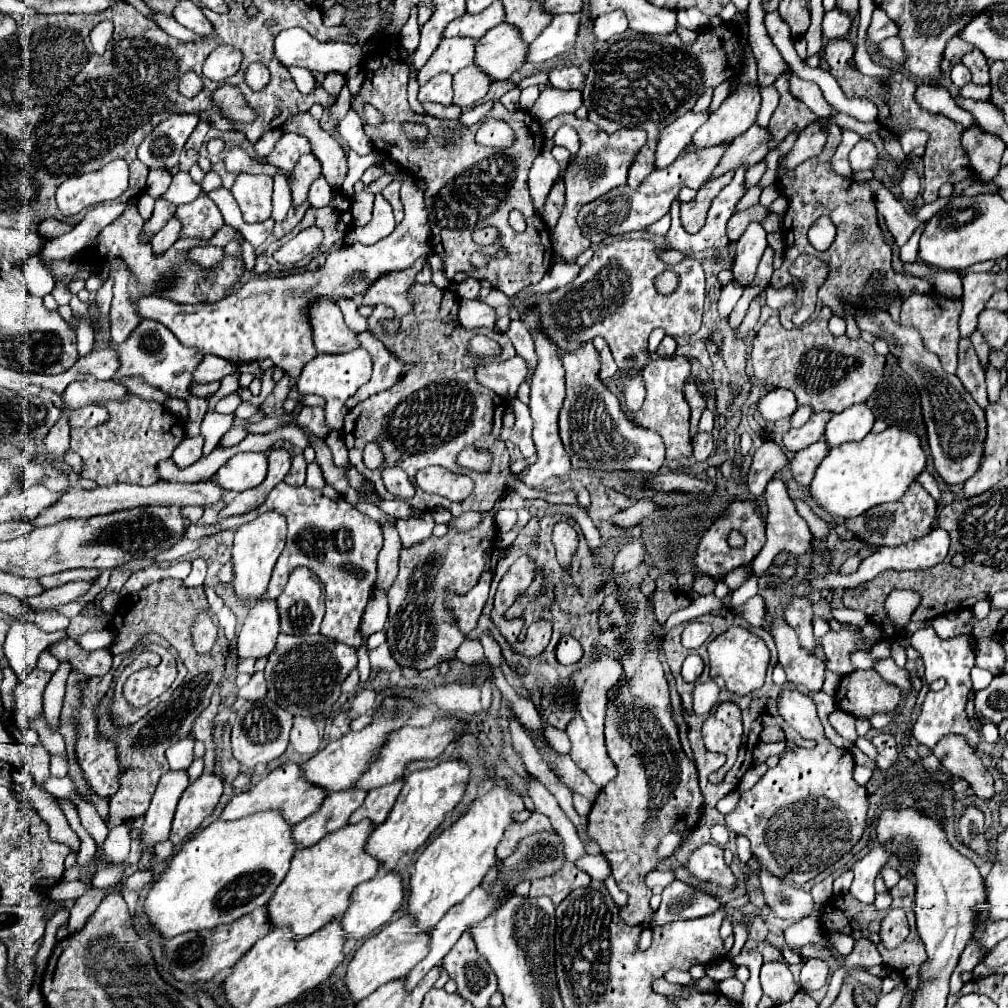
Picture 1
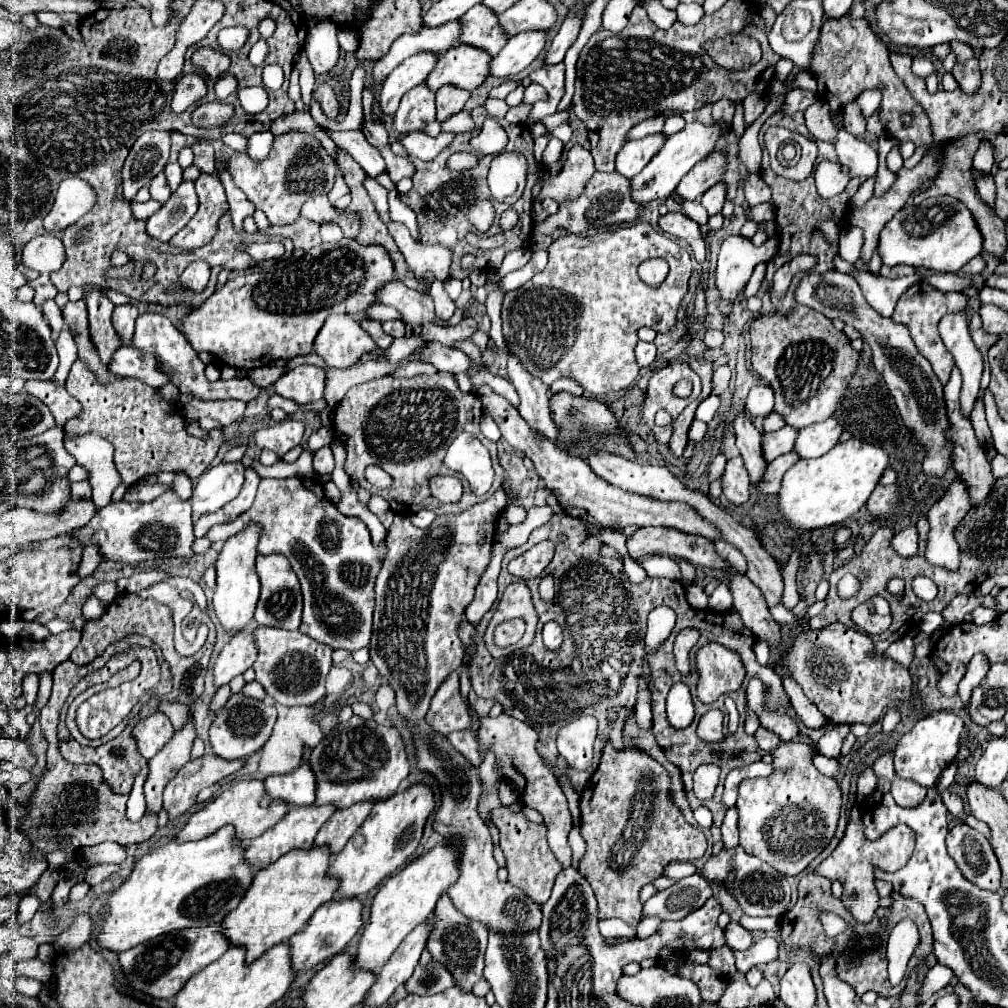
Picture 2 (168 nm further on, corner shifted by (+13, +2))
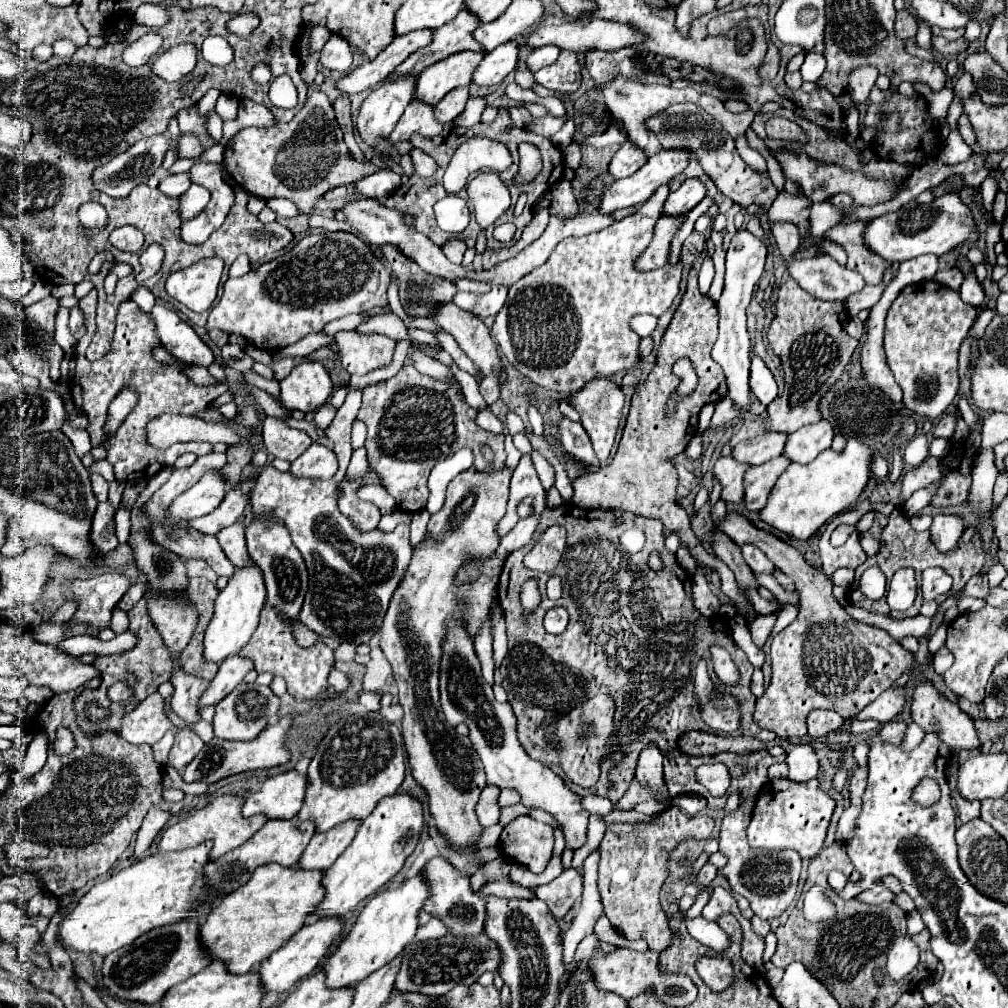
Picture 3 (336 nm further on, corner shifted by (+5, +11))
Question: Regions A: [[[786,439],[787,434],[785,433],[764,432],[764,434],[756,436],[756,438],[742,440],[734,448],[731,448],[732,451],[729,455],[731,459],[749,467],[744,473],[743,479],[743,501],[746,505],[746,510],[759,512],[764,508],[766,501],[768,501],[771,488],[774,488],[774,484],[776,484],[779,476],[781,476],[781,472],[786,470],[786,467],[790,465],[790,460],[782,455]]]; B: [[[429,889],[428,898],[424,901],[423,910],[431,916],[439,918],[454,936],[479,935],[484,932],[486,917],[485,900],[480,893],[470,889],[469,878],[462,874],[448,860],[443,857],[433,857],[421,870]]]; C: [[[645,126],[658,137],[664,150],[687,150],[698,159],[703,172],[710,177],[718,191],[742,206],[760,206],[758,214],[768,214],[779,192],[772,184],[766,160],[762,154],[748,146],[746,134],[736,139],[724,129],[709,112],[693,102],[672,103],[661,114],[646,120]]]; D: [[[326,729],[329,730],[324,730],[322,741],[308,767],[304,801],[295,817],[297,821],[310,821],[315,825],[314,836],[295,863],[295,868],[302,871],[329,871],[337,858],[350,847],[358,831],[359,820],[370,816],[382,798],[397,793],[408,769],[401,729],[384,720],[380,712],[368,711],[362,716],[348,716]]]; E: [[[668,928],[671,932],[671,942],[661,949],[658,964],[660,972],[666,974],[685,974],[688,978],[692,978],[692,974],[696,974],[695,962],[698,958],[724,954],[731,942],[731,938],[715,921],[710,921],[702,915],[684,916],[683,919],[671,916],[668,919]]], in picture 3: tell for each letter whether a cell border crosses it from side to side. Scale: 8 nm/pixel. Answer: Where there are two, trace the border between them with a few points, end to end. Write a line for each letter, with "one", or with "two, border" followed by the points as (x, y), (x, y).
A: two, border (781, 455), (775, 456), (759, 465), (749, 467)
B: one
C: two, border (735, 139), (734, 145), (737, 153), (753, 169), (767, 173)
D: two, border (358, 820), (348, 819), (329, 830), (315, 833)
E: two, border (683, 919), (682, 921), (687, 930), (696, 939), (709, 945), (717, 953)

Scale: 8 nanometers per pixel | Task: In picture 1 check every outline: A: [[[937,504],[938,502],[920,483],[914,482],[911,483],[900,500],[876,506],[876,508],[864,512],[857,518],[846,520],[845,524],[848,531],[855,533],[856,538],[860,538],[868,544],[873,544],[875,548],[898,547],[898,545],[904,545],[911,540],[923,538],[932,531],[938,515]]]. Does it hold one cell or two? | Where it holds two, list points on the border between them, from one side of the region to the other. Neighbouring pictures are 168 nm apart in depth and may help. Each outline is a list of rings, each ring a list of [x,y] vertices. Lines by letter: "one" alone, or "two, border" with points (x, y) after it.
A: one

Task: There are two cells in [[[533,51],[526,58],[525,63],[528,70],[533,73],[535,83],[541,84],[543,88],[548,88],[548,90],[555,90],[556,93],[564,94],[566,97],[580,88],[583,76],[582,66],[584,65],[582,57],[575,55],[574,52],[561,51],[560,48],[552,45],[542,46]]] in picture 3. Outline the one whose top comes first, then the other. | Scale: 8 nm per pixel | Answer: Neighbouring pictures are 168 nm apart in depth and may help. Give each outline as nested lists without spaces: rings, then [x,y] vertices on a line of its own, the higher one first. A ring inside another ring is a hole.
[[[552,45],[542,46],[541,48],[536,48],[531,52],[526,58],[526,66],[528,66],[528,70],[534,73],[537,70],[541,70],[546,66],[550,66],[550,64],[554,64],[556,59],[561,53],[560,48],[554,47]]]
[[[561,51],[554,64],[533,73],[535,83],[568,97],[580,88],[583,65],[584,62],[579,55],[570,51]]]

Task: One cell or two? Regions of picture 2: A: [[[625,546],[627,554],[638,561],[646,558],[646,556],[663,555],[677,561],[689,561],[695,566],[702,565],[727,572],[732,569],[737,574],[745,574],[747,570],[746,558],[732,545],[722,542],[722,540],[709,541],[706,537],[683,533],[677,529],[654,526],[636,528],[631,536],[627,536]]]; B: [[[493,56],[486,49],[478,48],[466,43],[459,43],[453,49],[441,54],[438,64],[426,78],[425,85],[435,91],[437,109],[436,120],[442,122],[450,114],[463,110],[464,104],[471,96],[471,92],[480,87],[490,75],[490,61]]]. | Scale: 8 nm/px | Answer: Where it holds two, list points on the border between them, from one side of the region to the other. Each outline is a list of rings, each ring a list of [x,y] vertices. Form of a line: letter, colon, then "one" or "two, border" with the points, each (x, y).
A: two, border (713, 542), (714, 551), (731, 568)
B: two, border (471, 91), (446, 83), (435, 92)

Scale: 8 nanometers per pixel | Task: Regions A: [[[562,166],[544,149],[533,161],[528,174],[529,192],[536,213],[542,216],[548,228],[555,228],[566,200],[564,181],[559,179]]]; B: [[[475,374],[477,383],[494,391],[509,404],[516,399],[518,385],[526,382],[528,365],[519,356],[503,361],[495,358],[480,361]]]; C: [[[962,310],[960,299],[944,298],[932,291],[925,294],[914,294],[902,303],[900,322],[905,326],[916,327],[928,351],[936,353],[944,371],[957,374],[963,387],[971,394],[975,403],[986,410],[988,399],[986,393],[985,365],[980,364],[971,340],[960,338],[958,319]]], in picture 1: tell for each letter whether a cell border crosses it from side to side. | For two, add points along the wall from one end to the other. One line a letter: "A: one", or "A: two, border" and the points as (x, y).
A: two, border (558, 179), (554, 182), (545, 198), (542, 215)
B: one
C: two, border (960, 338), (957, 345), (956, 373)

